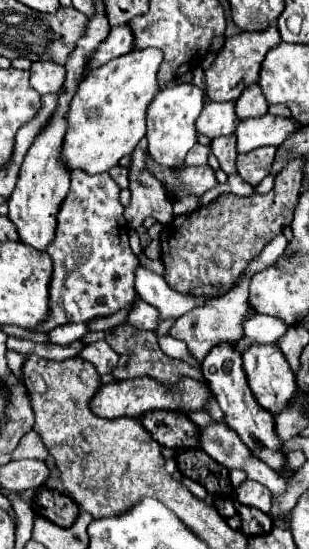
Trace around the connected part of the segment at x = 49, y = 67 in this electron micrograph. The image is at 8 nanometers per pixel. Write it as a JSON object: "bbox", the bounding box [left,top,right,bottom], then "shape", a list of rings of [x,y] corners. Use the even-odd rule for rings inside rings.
{"bbox":[31,61,65,95],"shape":[[[37,61],[31,65],[31,87],[39,95],[57,93],[63,85],[65,69],[53,61]]]}

